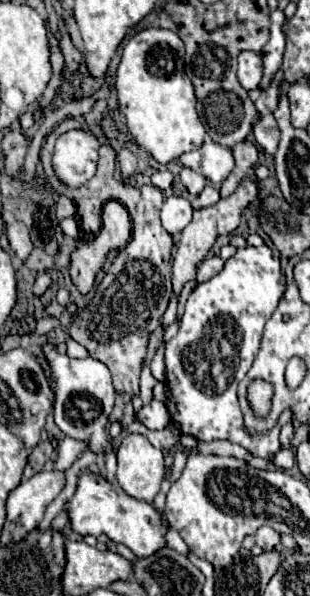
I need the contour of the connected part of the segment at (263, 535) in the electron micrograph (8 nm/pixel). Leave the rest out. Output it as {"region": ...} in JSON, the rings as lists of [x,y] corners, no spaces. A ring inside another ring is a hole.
{"region":[[[261,526],[255,534],[255,542],[263,552],[265,550],[275,550],[275,546],[279,544],[279,534],[269,526]]]}

